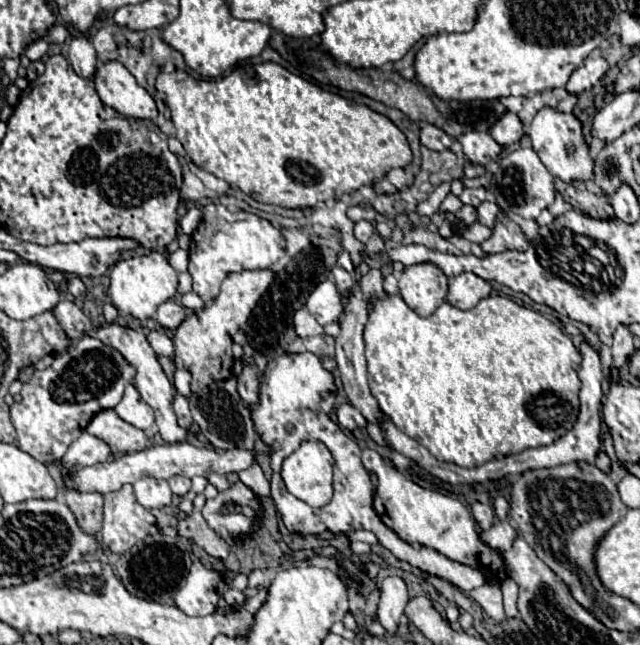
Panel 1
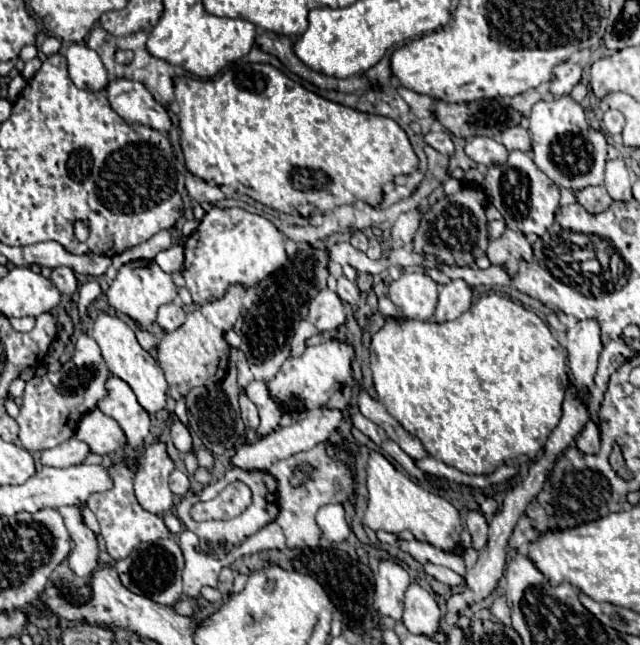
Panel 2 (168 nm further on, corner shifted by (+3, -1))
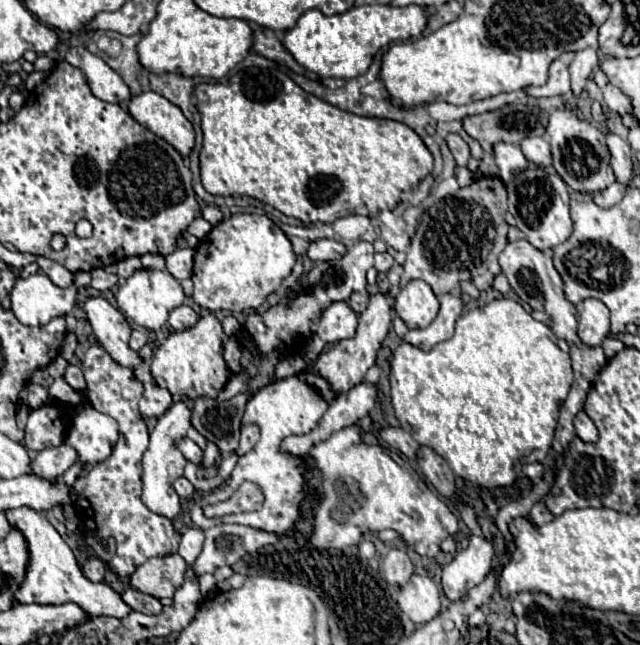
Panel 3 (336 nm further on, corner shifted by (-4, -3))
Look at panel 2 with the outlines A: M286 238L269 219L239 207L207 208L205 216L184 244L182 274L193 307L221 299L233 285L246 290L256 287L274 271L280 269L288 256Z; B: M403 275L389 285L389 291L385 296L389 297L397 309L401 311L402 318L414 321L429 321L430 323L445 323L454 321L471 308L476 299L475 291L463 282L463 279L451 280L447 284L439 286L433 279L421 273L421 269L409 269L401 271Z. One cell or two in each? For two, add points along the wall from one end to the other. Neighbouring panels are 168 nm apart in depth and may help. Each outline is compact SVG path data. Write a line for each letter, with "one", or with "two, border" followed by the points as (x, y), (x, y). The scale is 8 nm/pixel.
A: one
B: two, border (439, 286), (437, 288), (436, 305), (428, 320)

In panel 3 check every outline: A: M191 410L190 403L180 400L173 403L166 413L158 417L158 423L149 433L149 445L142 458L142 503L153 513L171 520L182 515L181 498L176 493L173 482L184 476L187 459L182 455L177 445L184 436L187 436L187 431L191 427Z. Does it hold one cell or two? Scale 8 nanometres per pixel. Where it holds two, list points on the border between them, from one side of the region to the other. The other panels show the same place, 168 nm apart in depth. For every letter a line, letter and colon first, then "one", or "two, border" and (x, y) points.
A: one

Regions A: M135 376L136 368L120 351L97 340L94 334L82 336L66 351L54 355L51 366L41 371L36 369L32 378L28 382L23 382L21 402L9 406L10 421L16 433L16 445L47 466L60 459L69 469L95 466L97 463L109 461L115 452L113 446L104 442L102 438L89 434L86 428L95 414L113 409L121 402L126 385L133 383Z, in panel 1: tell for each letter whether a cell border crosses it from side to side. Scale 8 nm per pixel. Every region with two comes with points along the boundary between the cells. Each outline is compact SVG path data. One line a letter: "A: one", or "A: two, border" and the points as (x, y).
A: two, border (85, 429), (69, 445), (61, 458)

